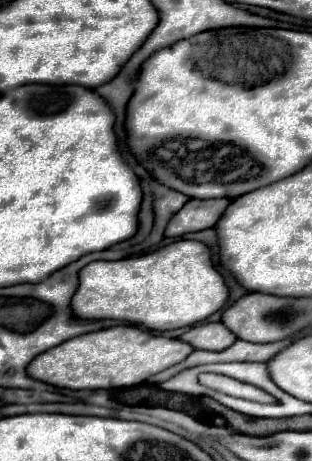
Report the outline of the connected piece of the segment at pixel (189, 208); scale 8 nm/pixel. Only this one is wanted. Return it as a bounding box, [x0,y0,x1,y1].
[166,199,230,237]

